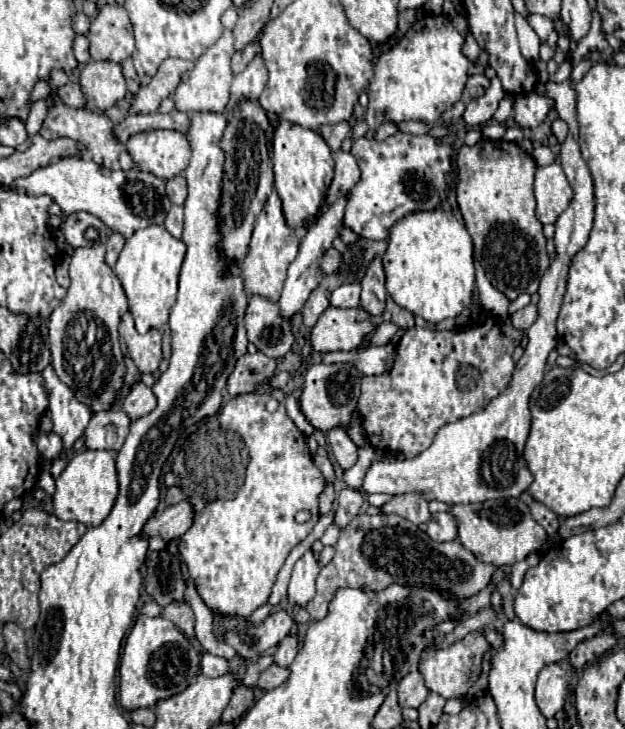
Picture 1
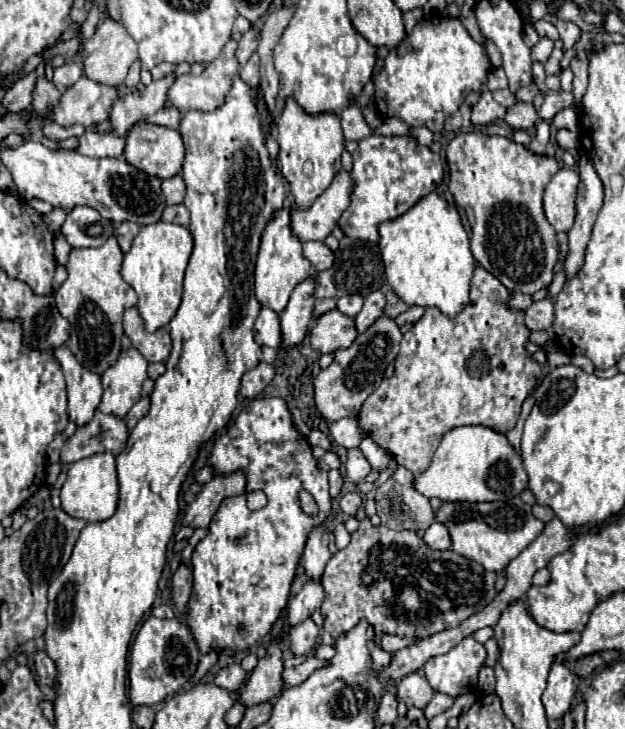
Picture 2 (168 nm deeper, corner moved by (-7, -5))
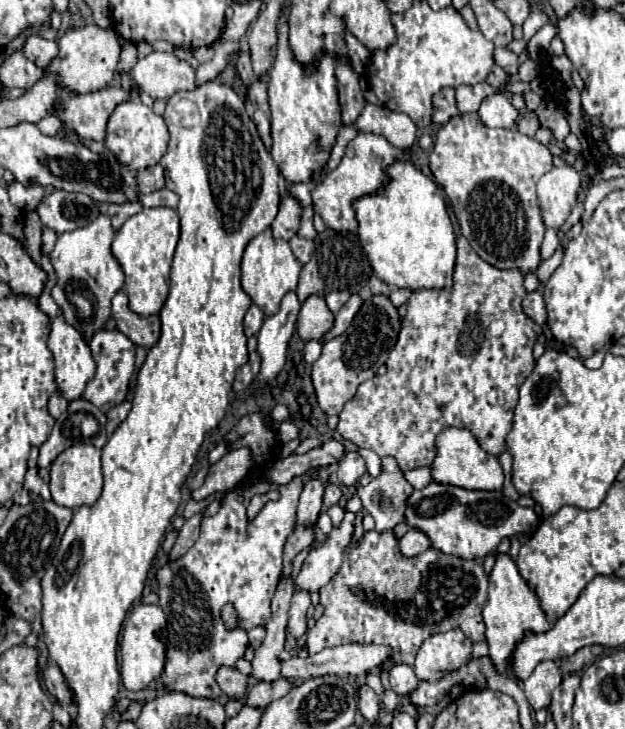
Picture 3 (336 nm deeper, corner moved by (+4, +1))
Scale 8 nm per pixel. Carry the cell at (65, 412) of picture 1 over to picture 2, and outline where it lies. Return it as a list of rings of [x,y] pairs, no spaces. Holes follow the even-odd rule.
[[[61,346],[55,350],[55,360],[59,362],[65,380],[67,380],[67,396],[69,396],[69,420],[79,426],[85,426],[99,402],[101,402],[101,378],[89,370],[85,370],[75,356],[69,352],[67,346]]]

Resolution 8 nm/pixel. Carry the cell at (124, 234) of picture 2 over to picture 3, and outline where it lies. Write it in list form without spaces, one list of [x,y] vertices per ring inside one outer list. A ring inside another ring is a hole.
[[[136,200],[132,204],[110,204],[110,210],[108,210],[108,216],[112,218],[112,226],[114,230],[118,230],[130,216],[134,216],[136,212],[142,210],[142,204]]]

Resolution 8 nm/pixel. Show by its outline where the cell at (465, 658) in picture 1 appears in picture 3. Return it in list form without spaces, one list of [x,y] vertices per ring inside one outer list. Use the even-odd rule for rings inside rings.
[[[460,628],[448,630],[442,634],[434,634],[422,642],[414,672],[420,680],[436,682],[444,674],[460,668],[472,658],[472,642],[464,636]]]

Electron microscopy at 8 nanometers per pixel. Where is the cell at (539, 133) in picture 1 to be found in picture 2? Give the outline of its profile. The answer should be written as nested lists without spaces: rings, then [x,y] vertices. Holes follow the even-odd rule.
[[[557,92],[557,94],[549,96],[549,98],[545,98],[545,102],[543,102],[539,110],[539,116],[543,120],[551,121],[559,110],[563,110],[563,108],[573,108],[573,106],[575,106],[575,96],[573,96],[573,92],[569,92],[569,94]]]

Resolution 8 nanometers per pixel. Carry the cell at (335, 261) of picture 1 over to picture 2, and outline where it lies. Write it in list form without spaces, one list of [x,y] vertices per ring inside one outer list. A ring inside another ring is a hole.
[[[305,242],[303,254],[313,264],[315,272],[323,272],[333,266],[333,252],[323,242]]]

